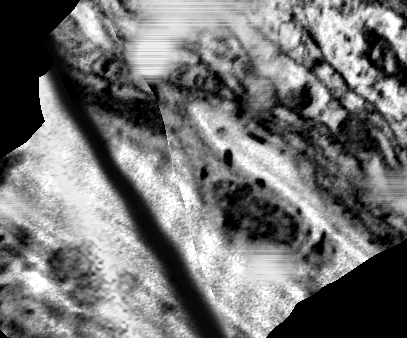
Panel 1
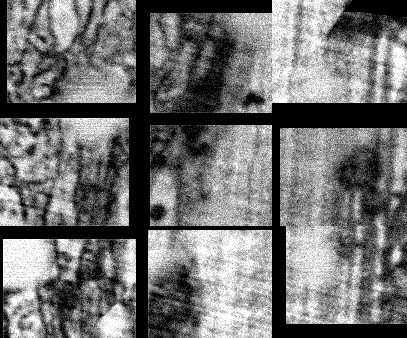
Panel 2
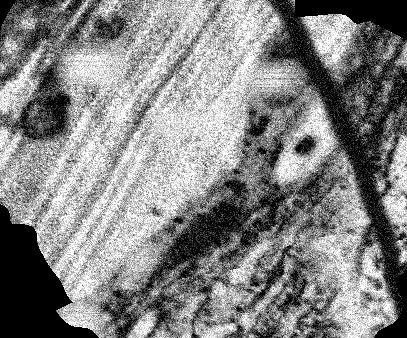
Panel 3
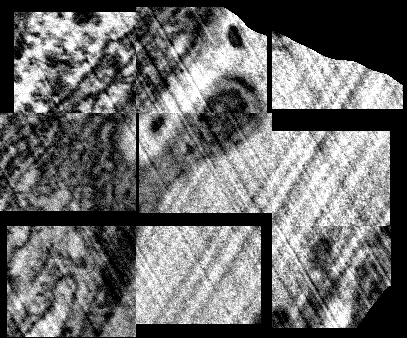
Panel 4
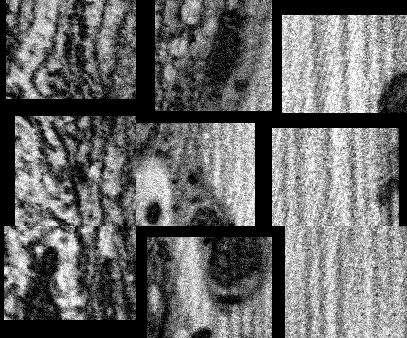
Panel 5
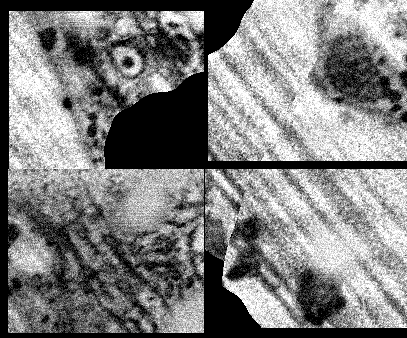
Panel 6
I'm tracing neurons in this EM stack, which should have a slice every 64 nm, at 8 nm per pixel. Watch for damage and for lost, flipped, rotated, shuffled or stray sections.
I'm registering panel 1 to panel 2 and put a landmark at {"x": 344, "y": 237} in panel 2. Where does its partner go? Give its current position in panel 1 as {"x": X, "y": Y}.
{"x": 150, "y": 300}

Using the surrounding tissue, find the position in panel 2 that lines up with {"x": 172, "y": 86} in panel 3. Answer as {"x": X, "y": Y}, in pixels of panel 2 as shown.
{"x": 261, "y": 243}

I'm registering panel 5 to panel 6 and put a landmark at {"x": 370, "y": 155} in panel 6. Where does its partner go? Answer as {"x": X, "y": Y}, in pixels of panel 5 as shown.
{"x": 247, "y": 171}

